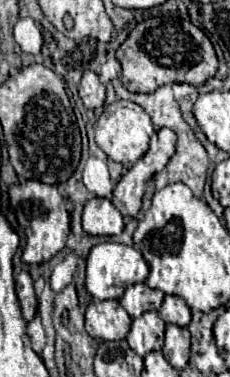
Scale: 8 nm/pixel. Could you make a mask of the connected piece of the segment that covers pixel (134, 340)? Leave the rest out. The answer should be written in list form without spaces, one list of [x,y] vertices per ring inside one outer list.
[[[145,312],[143,316],[133,320],[131,330],[127,334],[127,342],[131,350],[135,350],[139,356],[145,356],[147,352],[161,350],[163,332],[165,332],[165,322],[159,318],[159,314]]]

